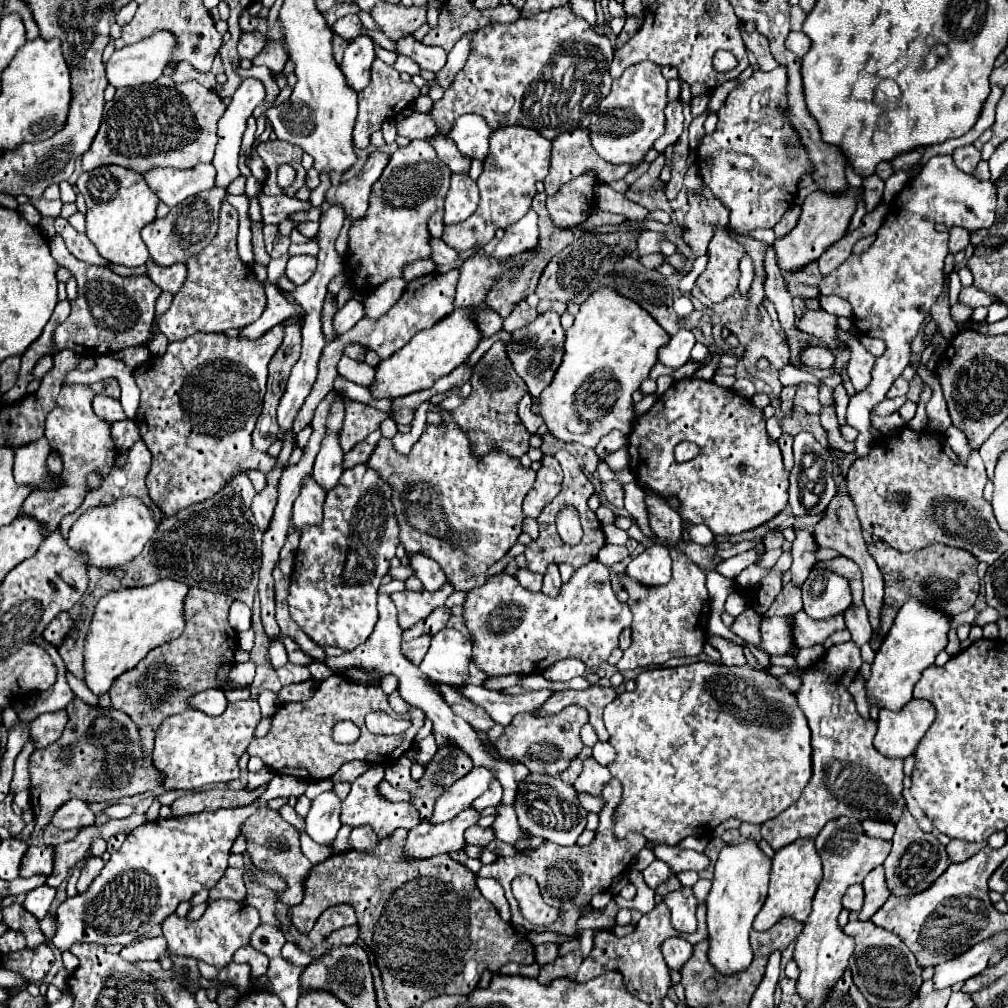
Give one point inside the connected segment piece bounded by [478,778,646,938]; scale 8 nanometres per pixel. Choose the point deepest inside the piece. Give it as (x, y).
(568, 876)

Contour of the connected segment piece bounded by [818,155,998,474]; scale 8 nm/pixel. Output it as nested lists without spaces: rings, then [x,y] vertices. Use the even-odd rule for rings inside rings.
[[[951,155],[934,156],[894,198],[890,216],[886,216],[886,222],[876,232],[874,244],[866,252],[850,256],[820,280],[820,294],[834,294],[852,304],[852,322],[862,334],[886,342],[886,352],[876,358],[872,368],[870,386],[864,392],[854,394],[848,404],[846,424],[860,434],[856,438],[856,452],[840,458],[844,474],[856,458],[862,458],[872,450],[870,410],[886,398],[892,382],[910,364],[910,344],[926,324],[930,308],[942,294],[948,234],[938,232],[936,226],[944,224],[946,228],[952,228],[962,224],[970,230],[990,228],[996,220],[996,200],[996,186],[992,182],[976,180],[972,174],[958,170]]]

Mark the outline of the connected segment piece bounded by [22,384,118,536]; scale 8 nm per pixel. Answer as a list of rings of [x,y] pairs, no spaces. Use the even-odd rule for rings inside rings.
[[[72,384],[72,386],[62,386],[56,408],[48,414],[46,418],[46,438],[50,442],[52,452],[58,452],[64,462],[64,472],[62,472],[62,484],[56,488],[40,488],[34,490],[26,502],[22,512],[34,516],[36,520],[48,524],[48,534],[54,532],[54,528],[60,524],[60,520],[68,514],[72,514],[80,502],[84,502],[90,486],[88,486],[88,474],[96,472],[102,478],[110,474],[114,468],[114,458],[116,458],[116,444],[110,436],[110,424],[100,420],[94,410],[92,410],[92,398],[94,390],[86,384]]]

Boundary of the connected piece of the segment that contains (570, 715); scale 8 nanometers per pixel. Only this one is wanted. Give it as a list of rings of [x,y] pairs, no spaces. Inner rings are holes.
[[[568,706],[556,716],[544,716],[544,718],[536,718],[532,714],[520,714],[516,716],[516,720],[512,720],[512,724],[508,724],[506,732],[496,740],[496,748],[500,750],[500,754],[522,762],[530,772],[560,774],[584,748],[580,740],[580,728],[586,722],[588,722],[588,712],[586,708],[580,706]]]

